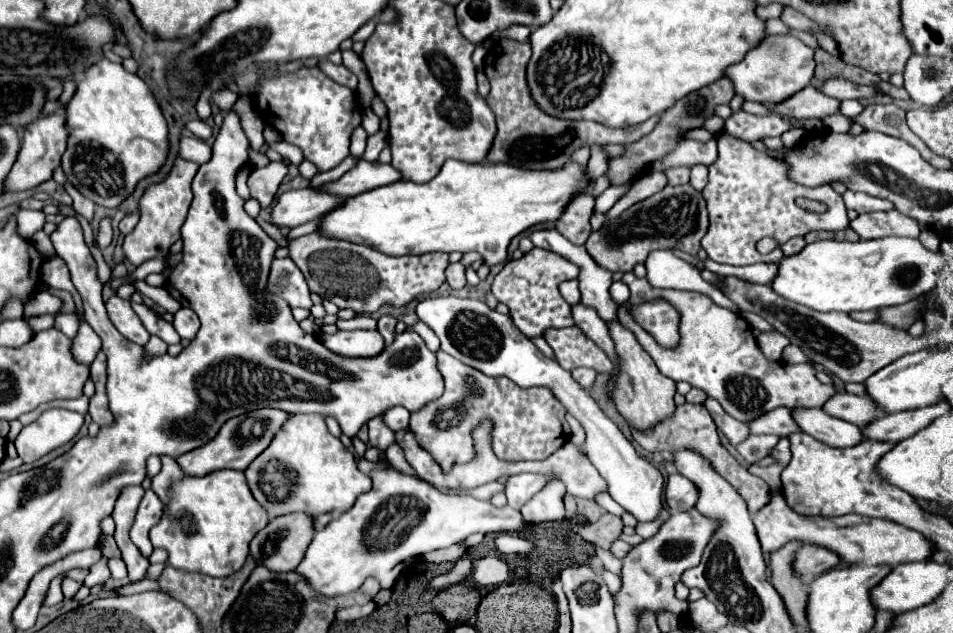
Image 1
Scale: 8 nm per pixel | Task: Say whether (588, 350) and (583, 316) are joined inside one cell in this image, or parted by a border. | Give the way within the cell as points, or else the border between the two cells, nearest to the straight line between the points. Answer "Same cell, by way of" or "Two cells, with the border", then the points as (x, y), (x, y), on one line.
Two cells, with the border (575, 326), (579, 327), (588, 339), (592, 339), (606, 353), (608, 359), (612, 360), (614, 370), (610, 376)

